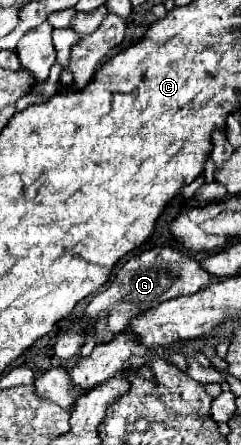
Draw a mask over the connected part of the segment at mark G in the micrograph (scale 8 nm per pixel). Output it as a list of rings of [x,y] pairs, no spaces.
[[[169,246],[145,250],[145,252],[129,258],[125,262],[125,266],[121,270],[117,270],[115,280],[109,284],[109,288],[99,292],[89,302],[85,314],[75,322],[73,330],[57,336],[53,352],[61,362],[73,362],[79,356],[79,350],[83,348],[83,344],[89,336],[87,328],[95,328],[93,338],[99,344],[107,344],[117,334],[121,334],[131,324],[131,320],[137,318],[141,312],[157,306],[165,300],[199,292],[209,282],[211,282],[209,272],[205,272],[195,258],[183,254],[175,248],[169,248]]]

